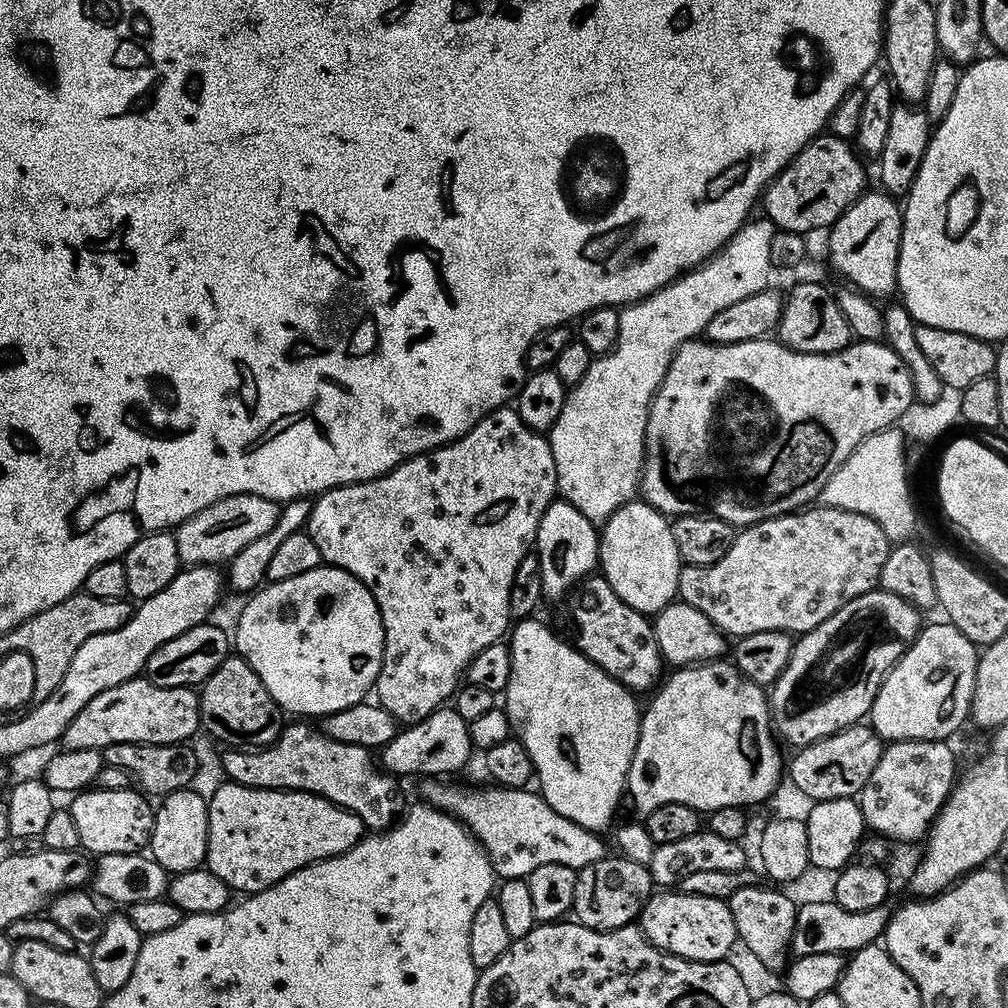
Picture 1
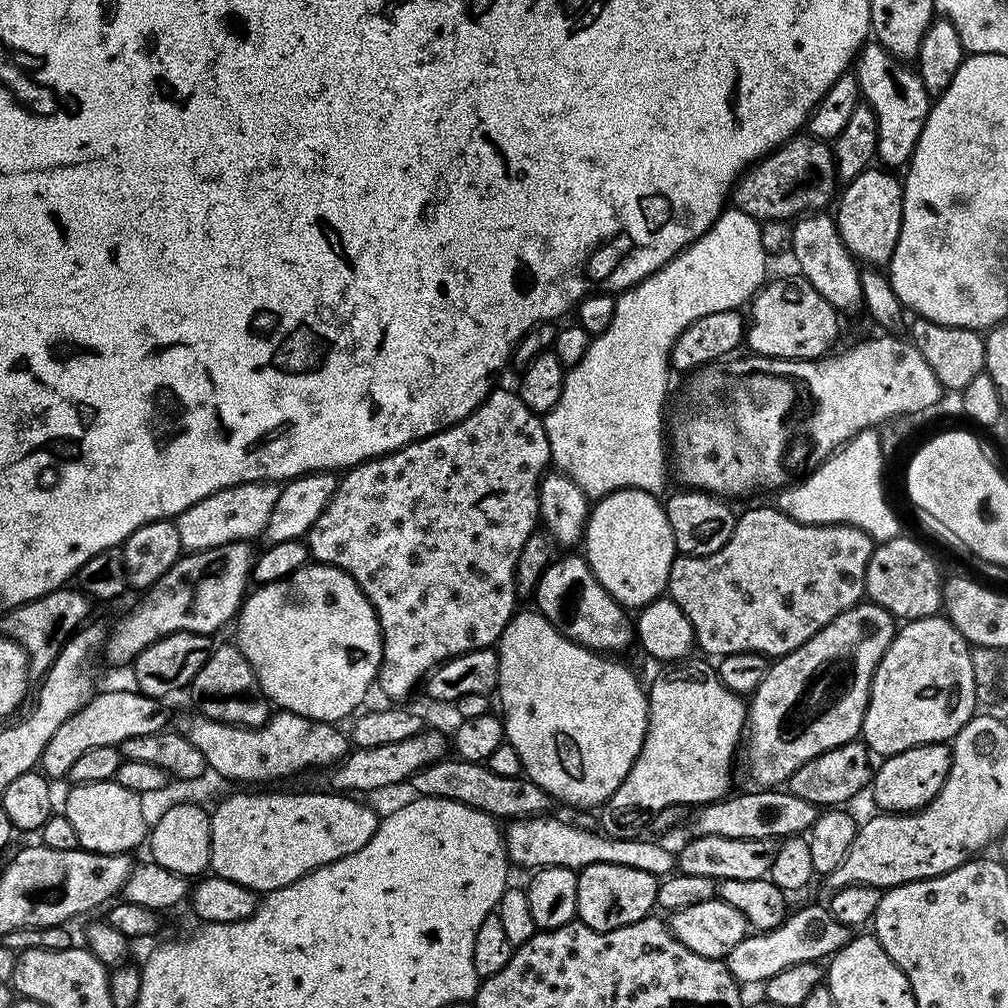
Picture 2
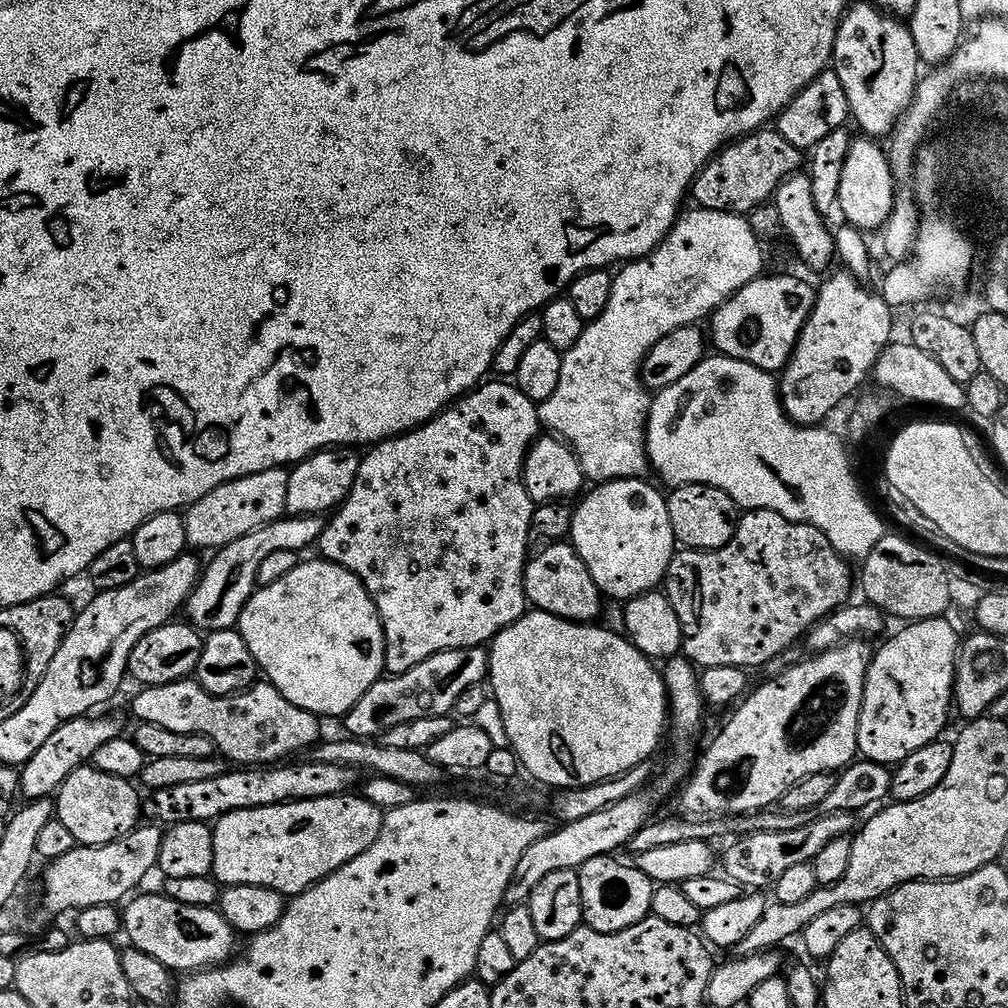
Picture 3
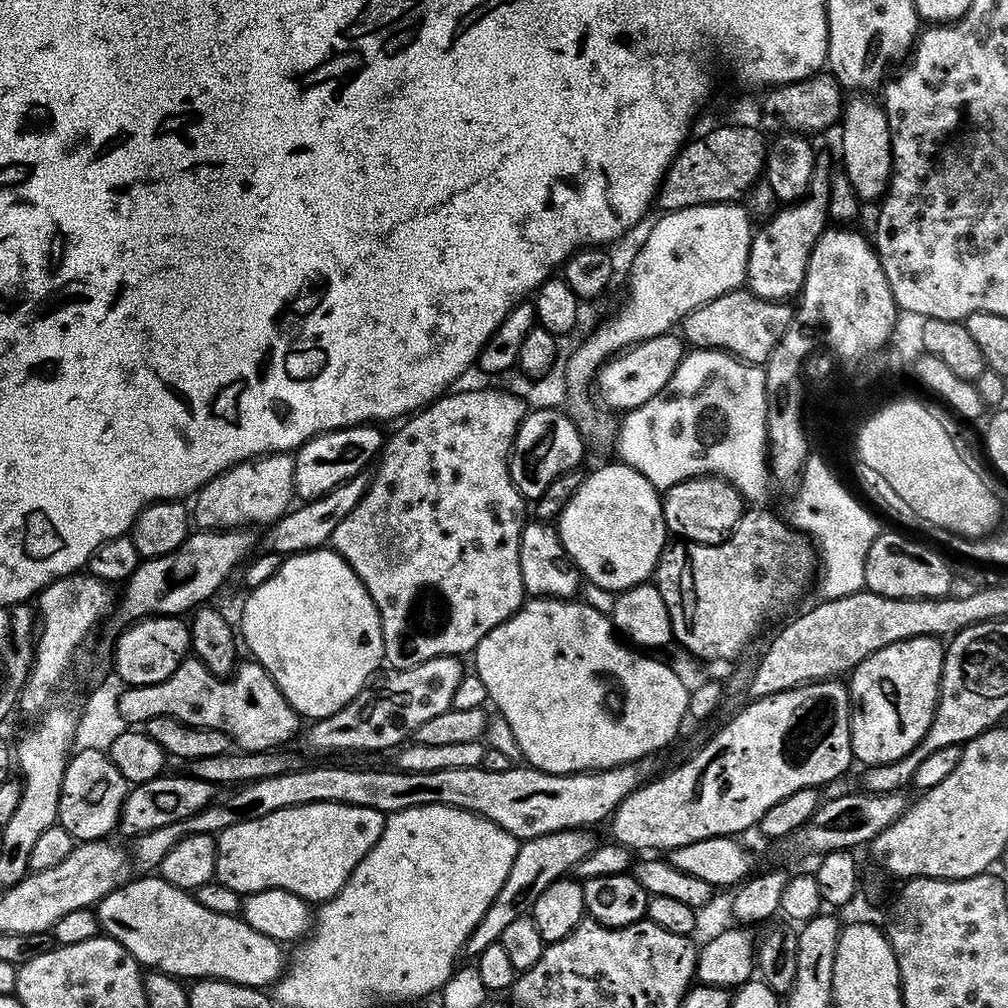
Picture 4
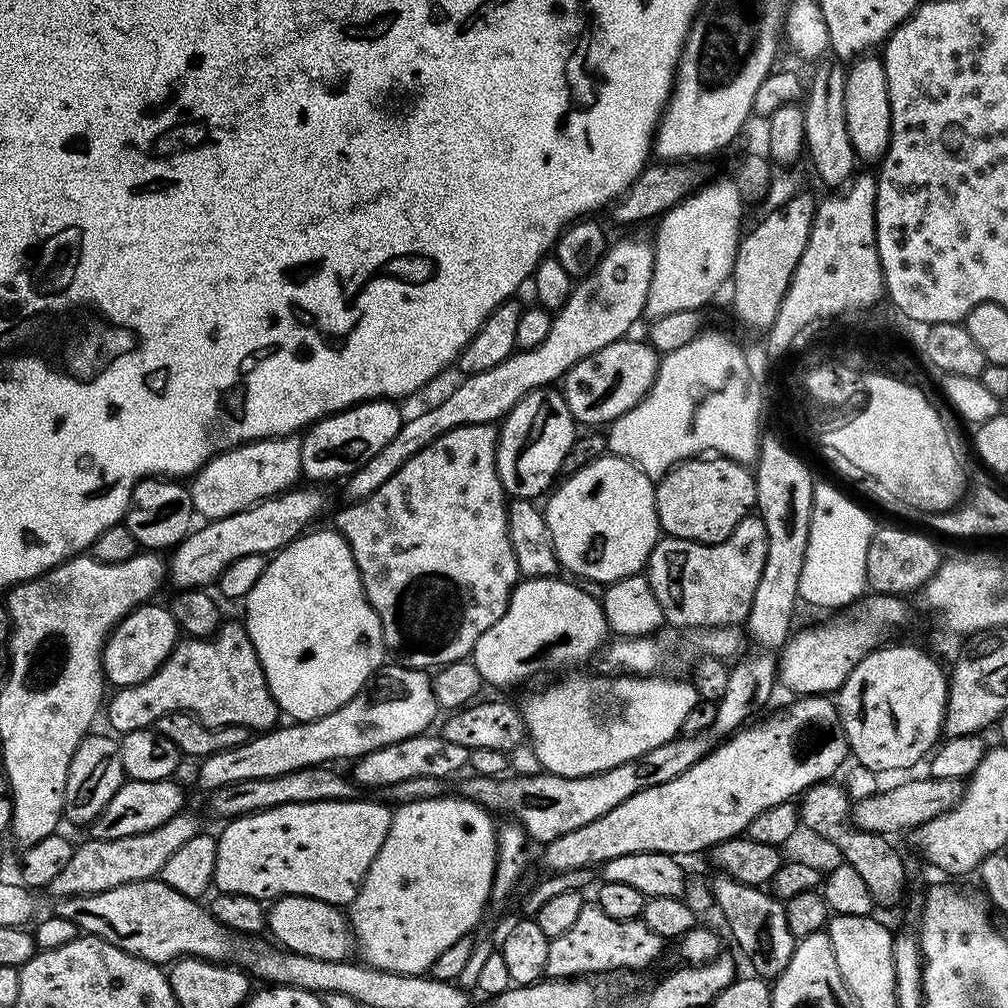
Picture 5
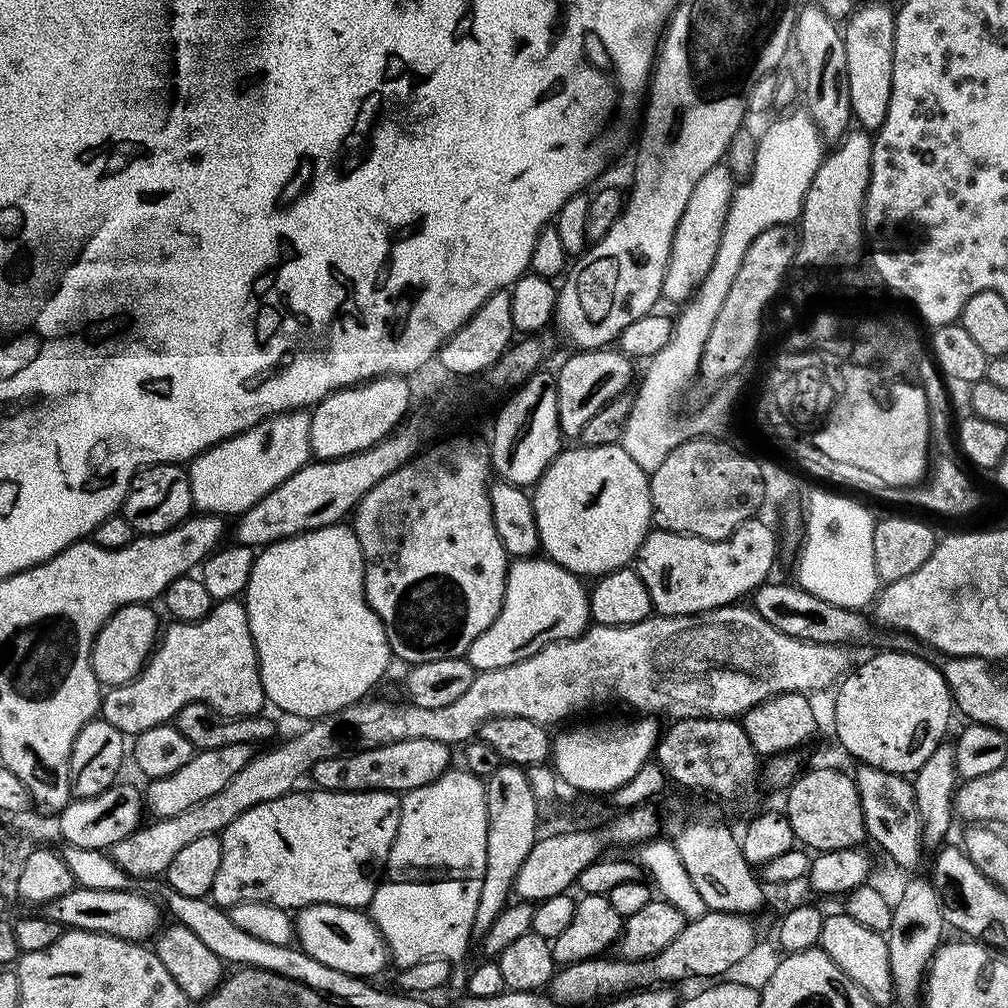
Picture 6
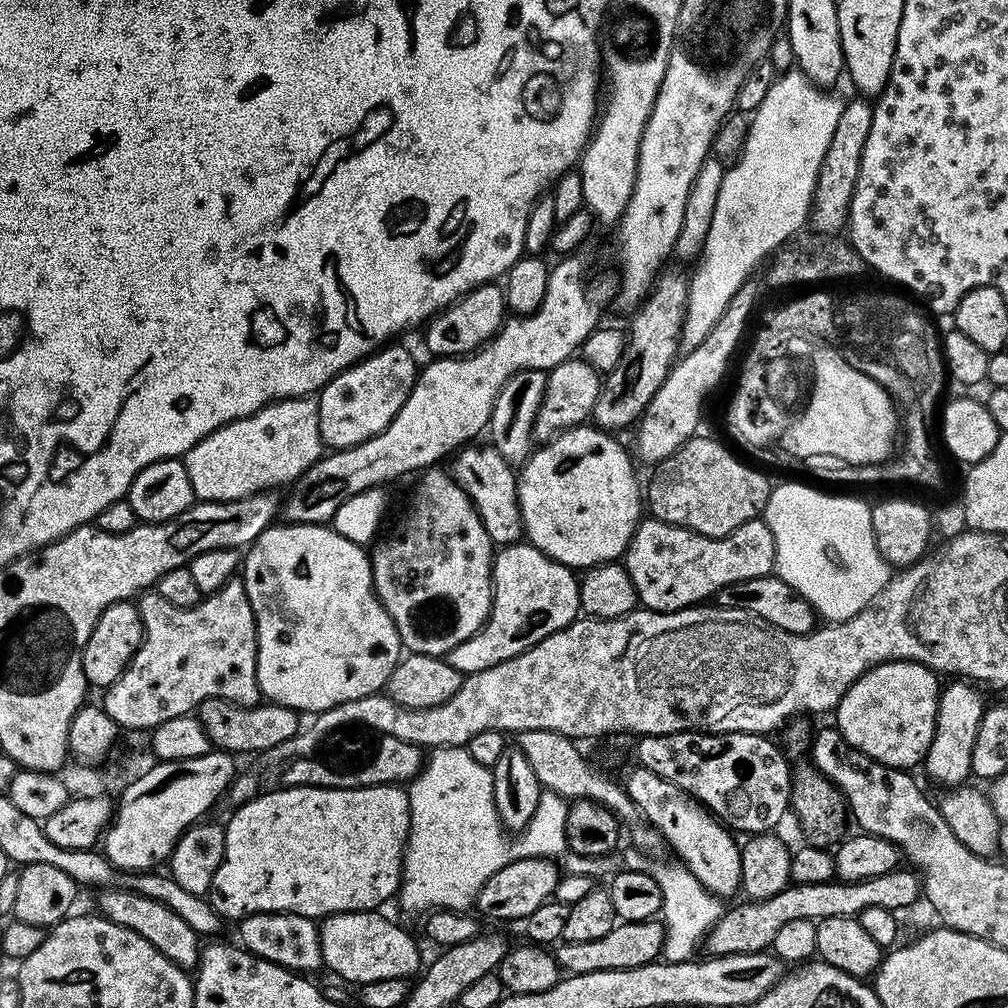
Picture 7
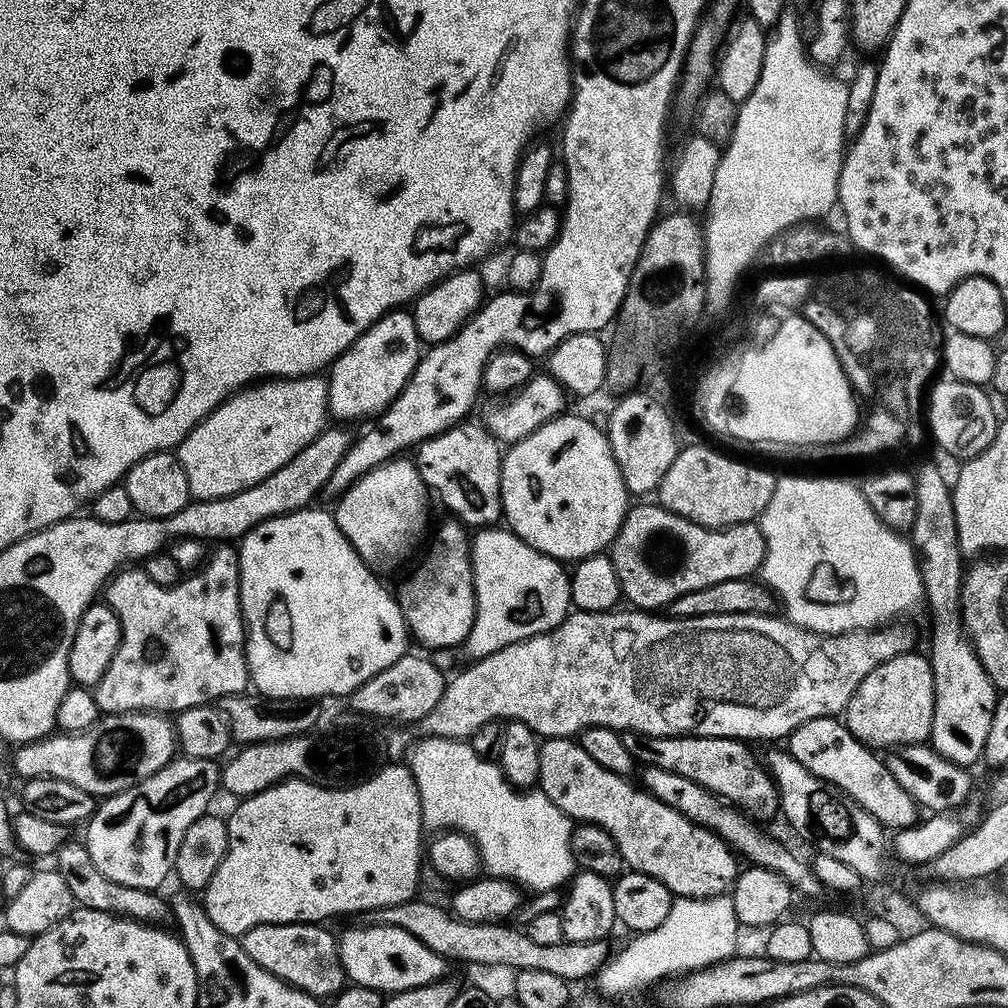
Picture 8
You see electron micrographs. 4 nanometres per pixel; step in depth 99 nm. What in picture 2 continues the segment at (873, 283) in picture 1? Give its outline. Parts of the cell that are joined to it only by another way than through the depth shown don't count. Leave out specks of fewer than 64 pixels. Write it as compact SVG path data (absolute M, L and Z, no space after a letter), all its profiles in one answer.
M869 166L862 174L858 174L858 178L843 185L835 205L834 219L842 242L857 261L868 266L887 265L898 246L904 190L901 181L892 176L895 175L883 167Z

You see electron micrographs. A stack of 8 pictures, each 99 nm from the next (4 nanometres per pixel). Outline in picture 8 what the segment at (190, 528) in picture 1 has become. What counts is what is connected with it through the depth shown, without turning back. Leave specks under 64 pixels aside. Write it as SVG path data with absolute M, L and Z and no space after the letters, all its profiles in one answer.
M323 375L269 378L233 392L201 424L194 426L190 434L186 434L174 454L179 458L182 470L186 470L186 482L190 482L196 500L233 496L270 478L274 470L282 470L294 454L301 452L324 431L328 419L328 382Z

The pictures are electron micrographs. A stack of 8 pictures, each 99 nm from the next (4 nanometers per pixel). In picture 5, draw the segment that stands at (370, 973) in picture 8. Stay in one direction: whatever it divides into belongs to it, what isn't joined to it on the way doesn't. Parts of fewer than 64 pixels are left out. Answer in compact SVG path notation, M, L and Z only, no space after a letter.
M281 896L271 901L266 928L279 947L319 960L346 960L353 955L354 937L349 917L339 907L309 896Z

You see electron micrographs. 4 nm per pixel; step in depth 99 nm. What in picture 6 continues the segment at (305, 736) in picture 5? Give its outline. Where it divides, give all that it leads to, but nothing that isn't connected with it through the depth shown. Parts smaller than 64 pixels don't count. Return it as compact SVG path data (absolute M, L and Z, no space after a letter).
M239 744L238 746L218 746L218 750L206 750L205 752L197 751L194 758L190 758L190 762L186 762L186 766L182 766L182 770L174 770L174 774L163 776L157 780L148 780L148 792L146 788L146 808L152 816L163 818L173 816L174 814L182 814L182 810L190 810L190 806L194 806L197 802L202 802L202 798L210 798L210 794L218 794L218 790L222 790L222 786L226 786L226 782L230 782L230 778L234 778L234 774L238 774L240 770L254 757L254 748L250 744Z

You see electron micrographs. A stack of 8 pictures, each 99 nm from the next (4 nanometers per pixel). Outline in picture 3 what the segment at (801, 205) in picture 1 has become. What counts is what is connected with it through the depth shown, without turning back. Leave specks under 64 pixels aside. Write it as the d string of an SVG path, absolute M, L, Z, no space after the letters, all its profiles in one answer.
M775 127L758 128L754 132L749 132L725 143L724 147L715 156L710 157L704 163L702 170L698 170L698 174L692 180L691 199L696 199L695 203L702 208L747 214L750 209L757 208L760 204L769 203L773 199L779 184L788 176L791 176L792 173L801 171L802 160L800 164L800 156L802 156L801 149L790 146L790 142L786 142L786 138L782 138L782 134L778 134Z

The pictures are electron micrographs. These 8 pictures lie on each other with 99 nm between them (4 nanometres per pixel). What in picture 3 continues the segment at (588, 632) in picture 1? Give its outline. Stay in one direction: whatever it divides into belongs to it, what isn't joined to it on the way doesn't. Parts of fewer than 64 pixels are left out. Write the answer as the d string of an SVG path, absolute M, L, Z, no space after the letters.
M567 539L533 551L524 561L524 599L533 609L549 612L567 620L592 622L600 612L602 593L590 578L586 562Z

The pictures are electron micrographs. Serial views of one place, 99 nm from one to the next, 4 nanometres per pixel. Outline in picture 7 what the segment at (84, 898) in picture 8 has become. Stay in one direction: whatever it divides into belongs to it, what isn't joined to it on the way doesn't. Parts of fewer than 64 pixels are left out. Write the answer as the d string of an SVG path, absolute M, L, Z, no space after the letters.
M105 888L95 893L99 915L104 919L134 929L154 950L166 954L170 962L185 970L192 970L200 963L202 938L193 930L183 918L178 918L170 906L162 906L162 902L154 902L154 898L146 898L137 892L130 892L127 888Z

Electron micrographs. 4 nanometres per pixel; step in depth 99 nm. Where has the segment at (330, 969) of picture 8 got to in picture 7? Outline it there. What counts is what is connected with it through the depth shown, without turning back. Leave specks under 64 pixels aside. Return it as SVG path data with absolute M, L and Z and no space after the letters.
M259 912L243 916L238 921L240 928L239 943L247 952L253 952L258 958L274 962L287 968L289 972L313 974L321 971L322 942L317 921L310 916L299 916L293 912Z

